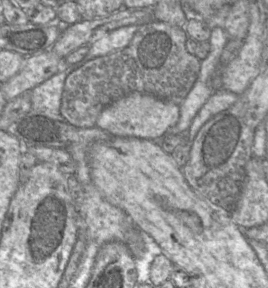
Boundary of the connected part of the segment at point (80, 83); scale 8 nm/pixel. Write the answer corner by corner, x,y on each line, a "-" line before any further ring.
157,20
139,26
126,47
96,57
67,76
59,112
70,124
78,128
96,126
104,108
133,92
147,93
178,105
187,96
199,76
201,60
186,50
185,31

